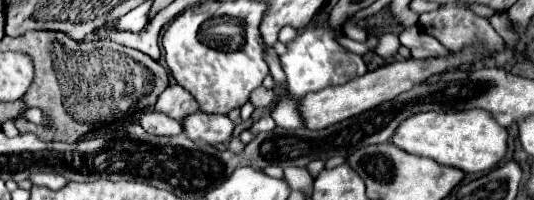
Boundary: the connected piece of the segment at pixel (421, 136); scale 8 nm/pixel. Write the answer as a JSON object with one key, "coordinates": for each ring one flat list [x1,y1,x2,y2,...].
{"coordinates":[[481,109,447,111,447,113,427,111,405,119,393,135,393,145,401,147,407,153,429,157,439,165,457,167,465,173,477,173,493,169,505,157,507,129,493,123,493,117]]}

